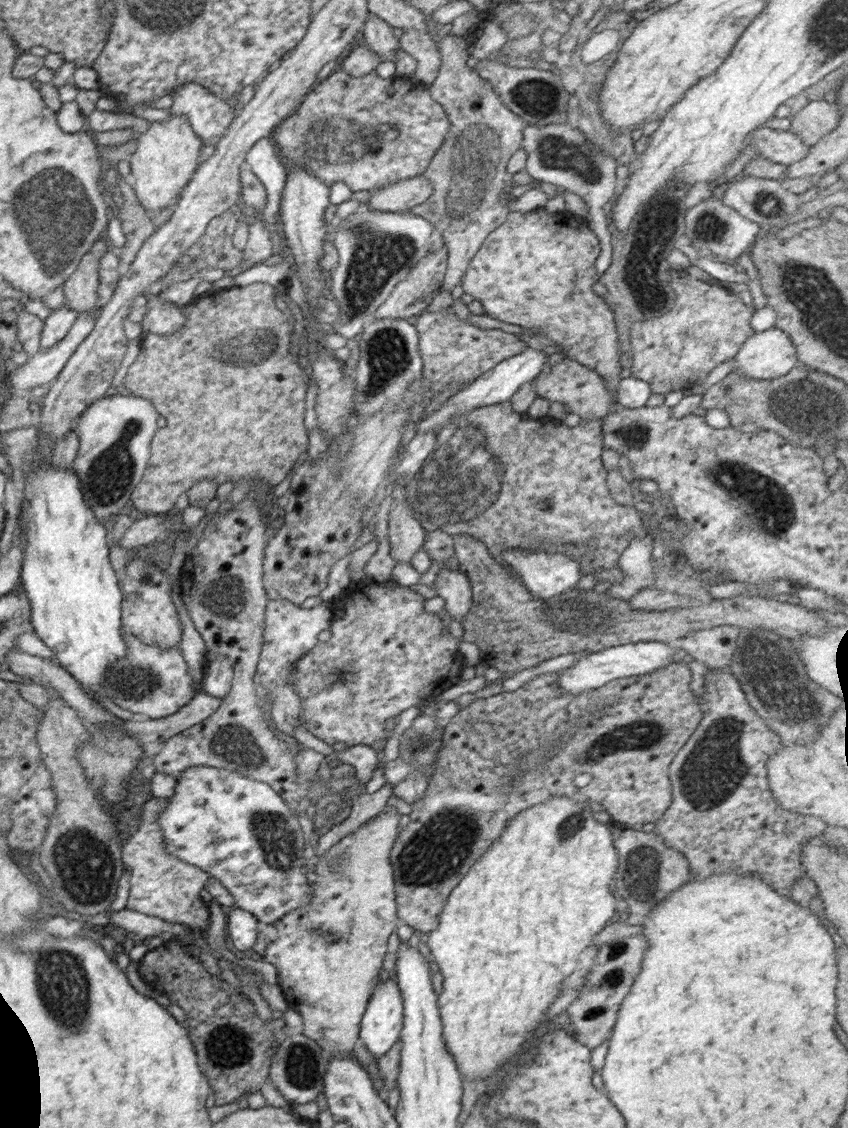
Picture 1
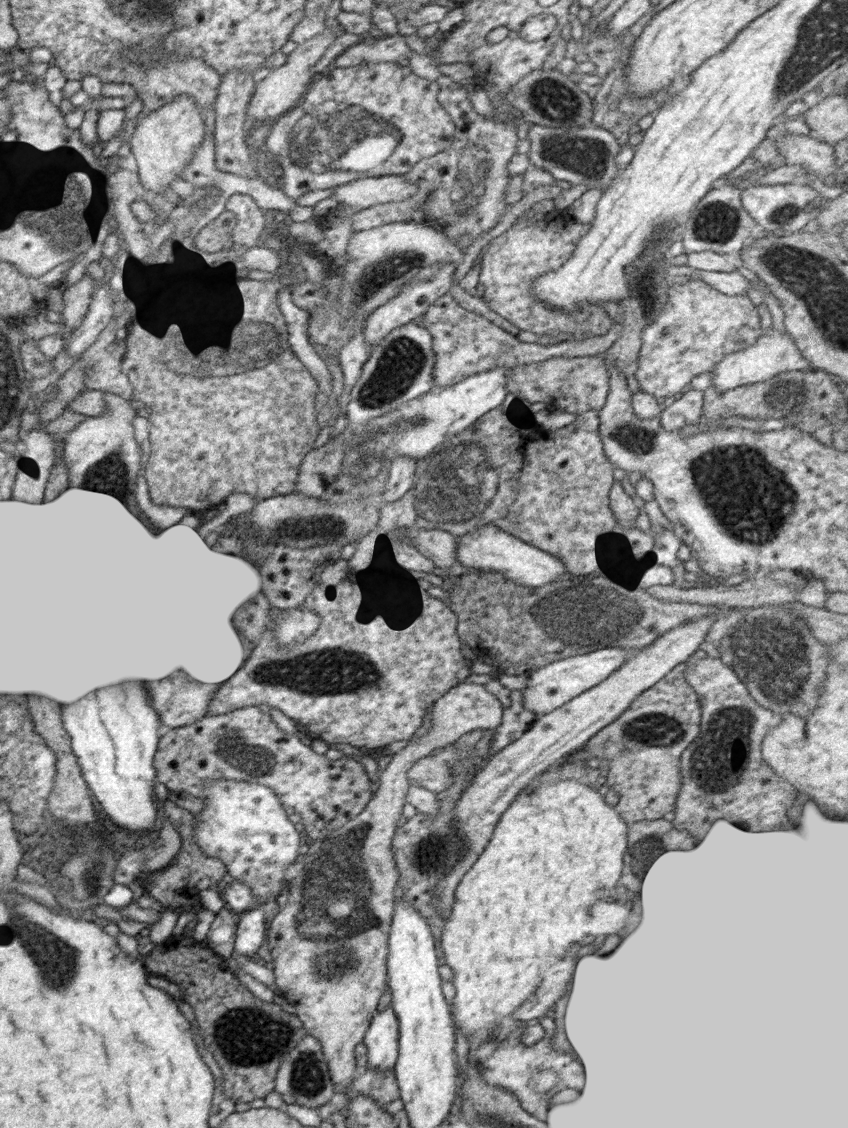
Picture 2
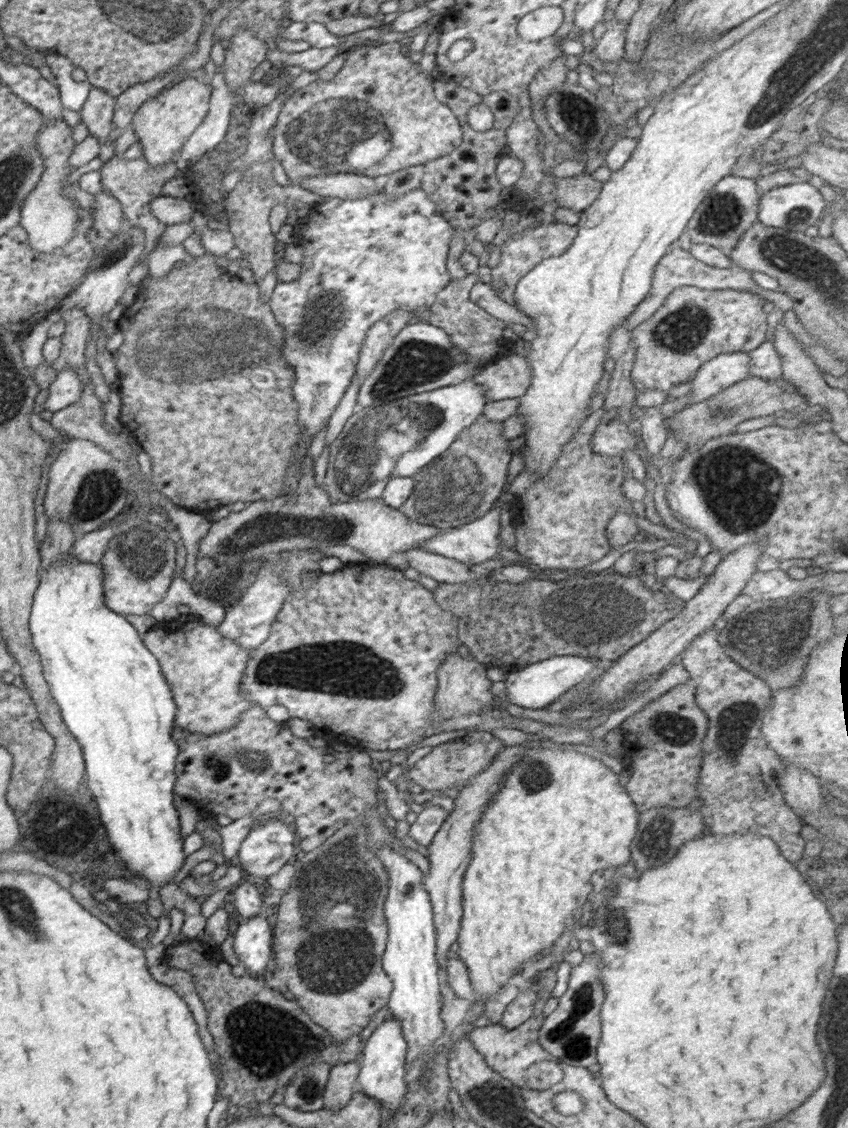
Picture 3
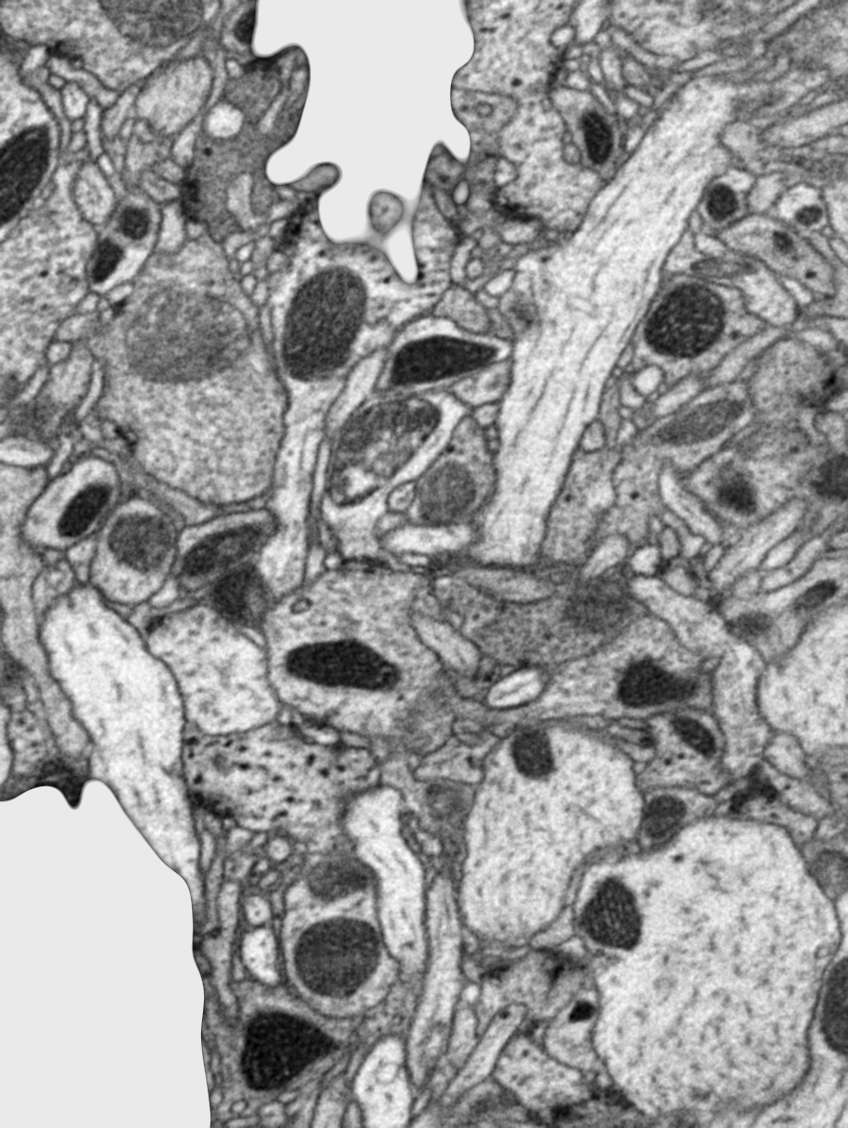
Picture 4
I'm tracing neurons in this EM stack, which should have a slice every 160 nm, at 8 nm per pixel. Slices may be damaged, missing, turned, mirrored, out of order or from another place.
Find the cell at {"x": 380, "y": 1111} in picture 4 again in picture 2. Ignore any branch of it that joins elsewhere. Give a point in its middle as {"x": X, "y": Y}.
{"x": 382, "y": 1040}

